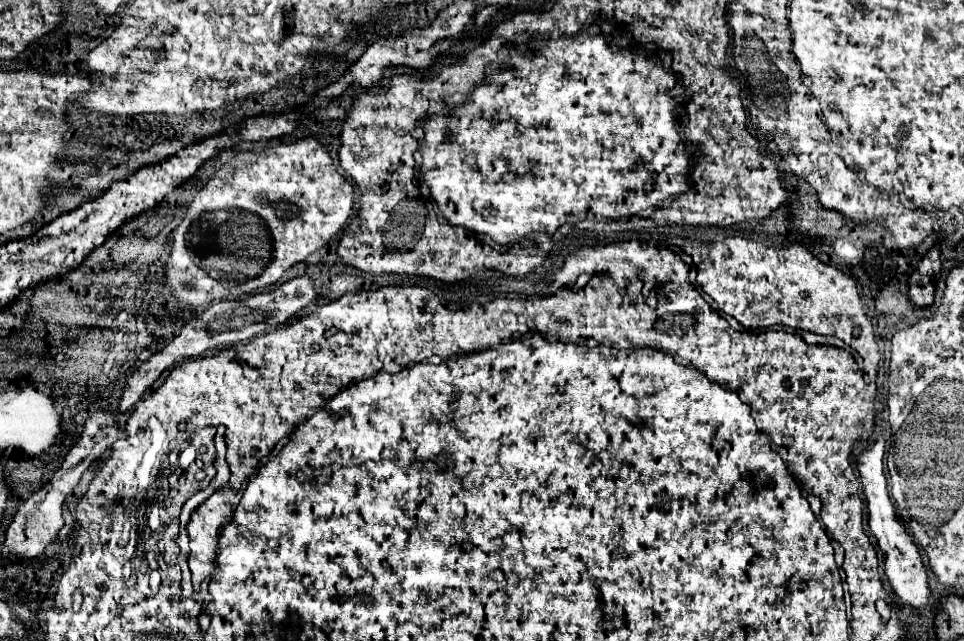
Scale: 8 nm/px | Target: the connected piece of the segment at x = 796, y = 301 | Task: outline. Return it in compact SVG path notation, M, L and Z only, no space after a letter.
M726 238L716 246L706 246L690 239L682 239L682 250L693 254L696 282L712 297L720 310L736 318L744 328L766 328L784 324L790 328L836 336L850 346L864 360L868 376L874 380L878 374L880 352L872 322L868 320L856 282L834 266L816 260L804 246L792 244L788 248L768 248L748 238Z

